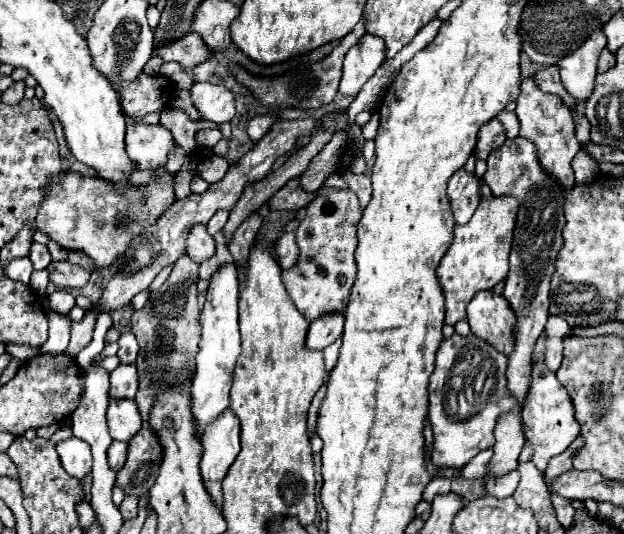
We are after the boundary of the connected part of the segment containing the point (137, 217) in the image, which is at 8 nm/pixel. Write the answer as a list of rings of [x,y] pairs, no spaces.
[[[158,167],[154,173],[156,181],[148,185],[128,185],[128,189],[118,189],[100,177],[76,177],[76,173],[70,171],[60,173],[60,177],[52,181],[52,189],[48,189],[48,197],[36,215],[36,227],[64,249],[84,251],[98,267],[110,267],[126,253],[130,241],[154,225],[176,201],[174,175],[168,173],[166,167]]]

